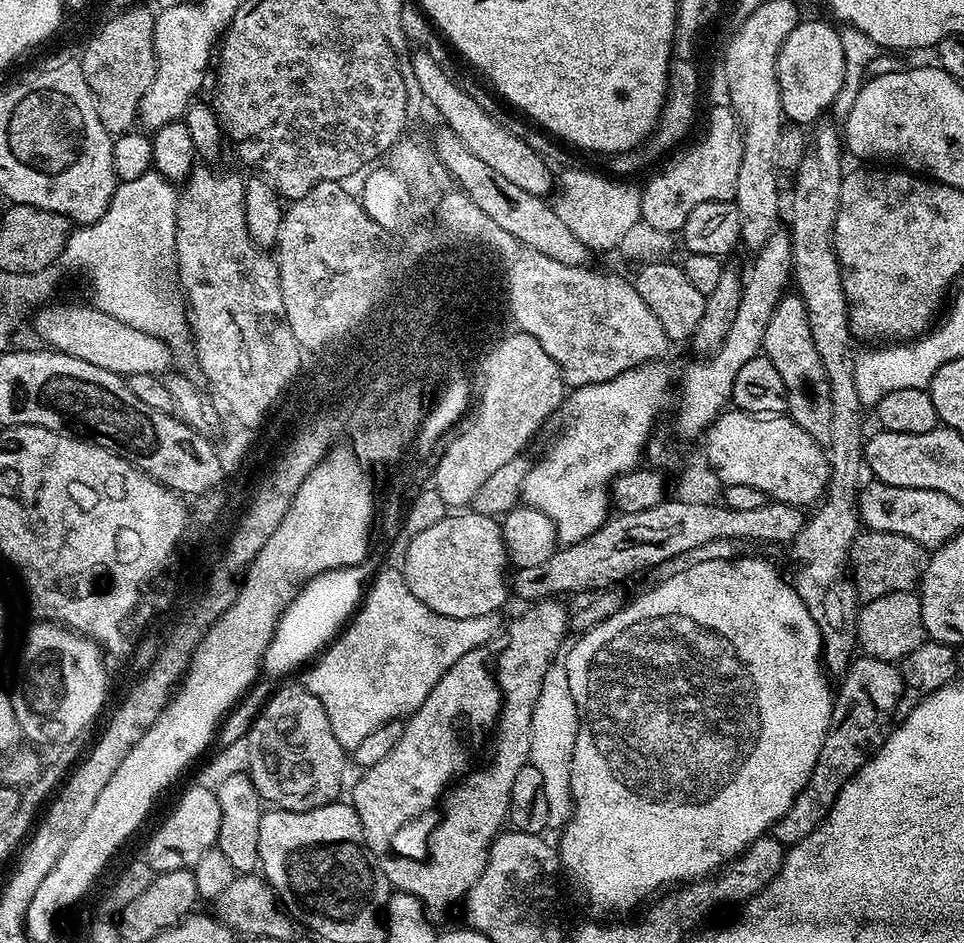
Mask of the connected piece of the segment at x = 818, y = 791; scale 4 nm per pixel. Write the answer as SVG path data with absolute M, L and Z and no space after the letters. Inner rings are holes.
M861 655L859 658L853 659L849 664L846 675L843 677L844 685L838 688L838 695L834 700L834 708L838 713L838 719L835 721L834 727L829 731L828 737L824 740L822 750L818 754L818 762L814 766L814 770L810 774L810 778L806 782L806 786L794 798L794 802L790 806L790 810L786 810L786 814L782 814L782 818L778 818L776 825L770 829L770 834L774 839L782 845L791 846L802 842L802 838L806 838L809 834L828 817L828 811L834 806L834 802L838 798L838 794L842 790L842 786L846 786L846 782L855 772L867 762L869 756L876 752L884 742L886 728L880 725L880 708L876 704L895 705L898 696L894 691L892 693L892 680L888 676L884 676L879 680L876 677L876 668L878 661L873 656Z

